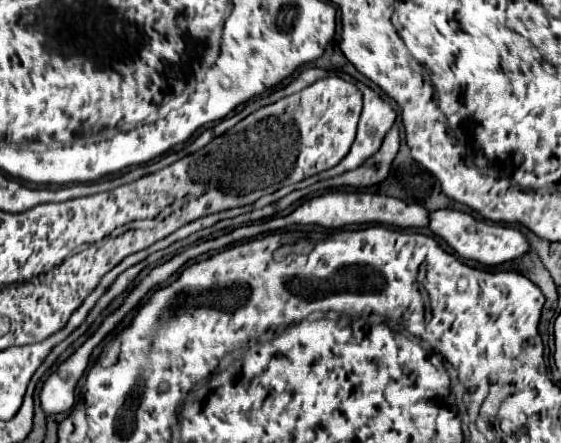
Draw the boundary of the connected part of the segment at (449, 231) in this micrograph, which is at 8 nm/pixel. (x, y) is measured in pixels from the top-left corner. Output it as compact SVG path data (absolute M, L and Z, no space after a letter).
M436 210L430 214L430 230L440 236L460 258L464 260L476 260L482 266L500 266L504 262L516 260L530 252L530 244L518 232L516 228L500 226L500 224L488 224L482 220L476 220L474 216L458 210Z

